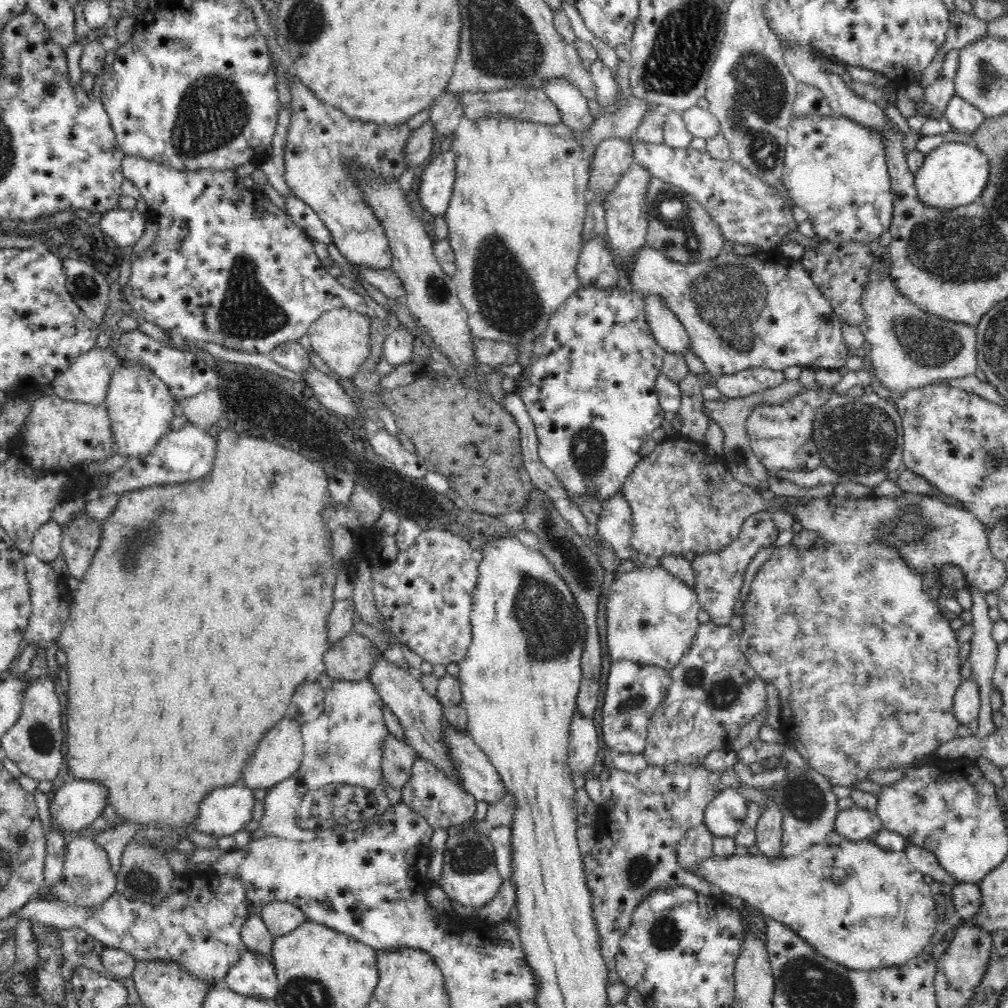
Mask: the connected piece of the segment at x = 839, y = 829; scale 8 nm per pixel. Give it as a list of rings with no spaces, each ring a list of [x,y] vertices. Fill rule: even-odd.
[[[852,807],[836,815],[835,831],[850,841],[864,841],[884,829],[875,811]]]

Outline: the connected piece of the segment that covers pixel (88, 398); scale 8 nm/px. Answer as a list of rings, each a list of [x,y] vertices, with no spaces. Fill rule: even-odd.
[[[92,348],[57,376],[51,386],[64,400],[100,404],[105,402],[112,375],[121,360],[108,348]]]

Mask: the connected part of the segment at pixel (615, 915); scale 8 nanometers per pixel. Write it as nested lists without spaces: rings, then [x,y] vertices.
[[[649,765],[640,773],[626,773],[616,768],[605,769],[599,775],[603,800],[597,811],[596,828],[598,831],[596,844],[583,856],[586,884],[592,895],[592,913],[596,917],[596,932],[600,935],[602,957],[609,969],[608,979],[611,983],[620,981],[616,973],[615,956],[620,941],[632,922],[632,914],[636,908],[654,890],[668,886],[688,886],[698,893],[721,897],[722,890],[716,883],[705,878],[695,878],[693,874],[680,868],[677,863],[677,845],[684,834],[692,828],[701,826],[704,813],[713,798],[725,788],[721,781],[720,771],[708,771],[700,765],[667,766]]]

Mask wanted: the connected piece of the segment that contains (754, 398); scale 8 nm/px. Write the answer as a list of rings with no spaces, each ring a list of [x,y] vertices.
[[[798,379],[785,380],[778,386],[763,390],[759,393],[751,394],[744,398],[728,398],[722,396],[719,400],[704,400],[703,407],[710,412],[709,418],[719,424],[726,443],[723,446],[722,459],[727,463],[728,470],[733,474],[733,477],[740,482],[752,486],[754,489],[757,486],[765,486],[766,480],[770,473],[767,468],[758,460],[756,454],[752,450],[745,423],[753,410],[763,404],[774,404],[782,402],[782,400],[791,399],[796,393],[801,393],[805,388],[801,385]]]

